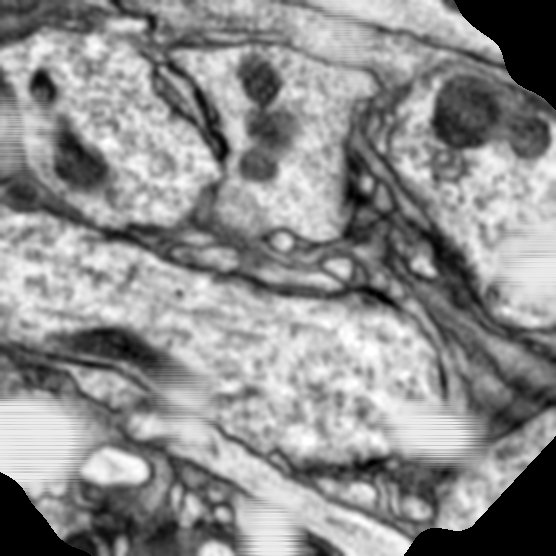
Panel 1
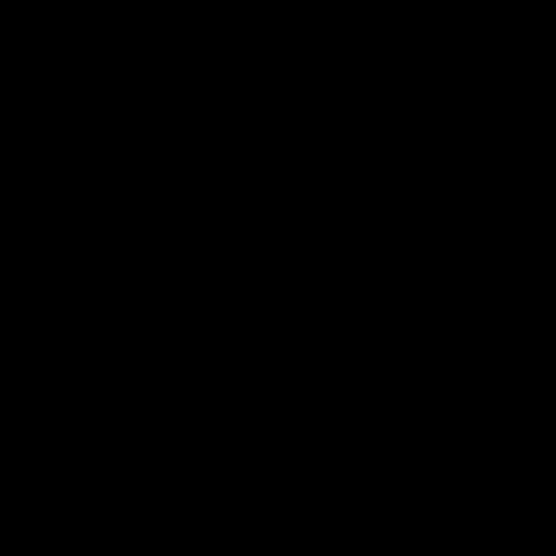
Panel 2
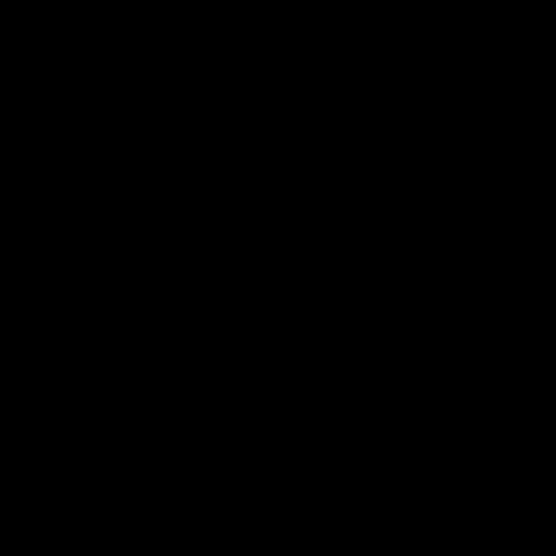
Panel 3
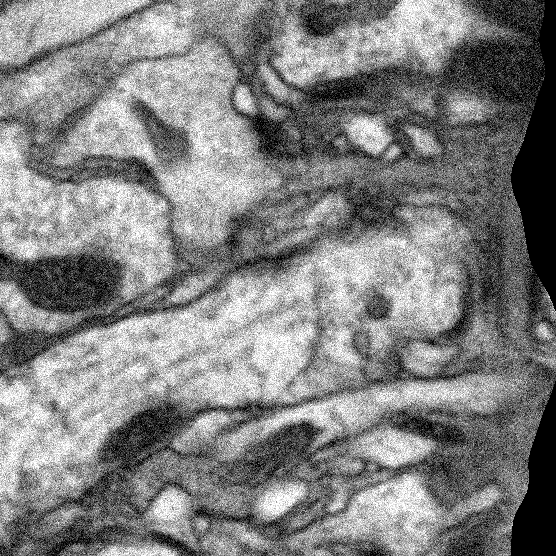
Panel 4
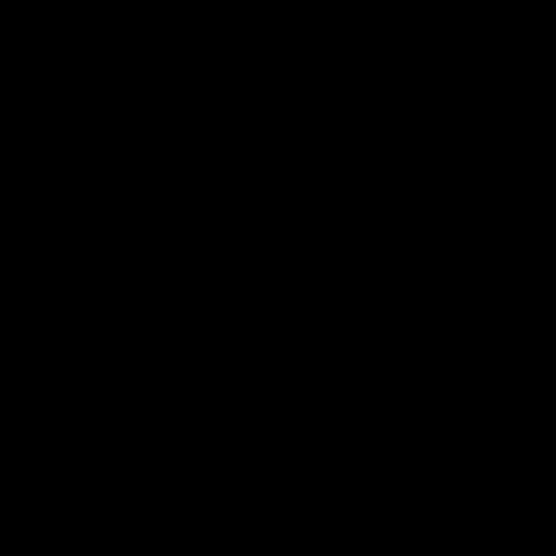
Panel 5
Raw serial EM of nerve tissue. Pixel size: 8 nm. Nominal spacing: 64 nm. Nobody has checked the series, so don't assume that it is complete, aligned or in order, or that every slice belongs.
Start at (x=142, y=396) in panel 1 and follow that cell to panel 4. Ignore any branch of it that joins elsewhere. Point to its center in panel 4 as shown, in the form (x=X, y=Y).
(x=200, y=435)

